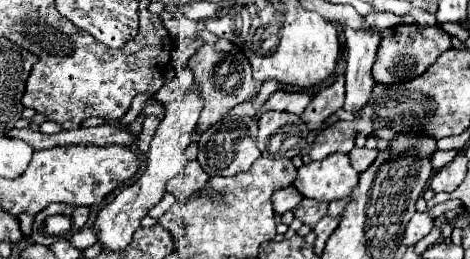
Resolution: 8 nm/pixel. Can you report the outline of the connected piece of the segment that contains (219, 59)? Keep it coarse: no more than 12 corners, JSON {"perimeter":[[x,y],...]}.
{"perimeter":[[230,40],[204,44],[188,60],[204,100],[198,134],[252,100],[244,52]]}

